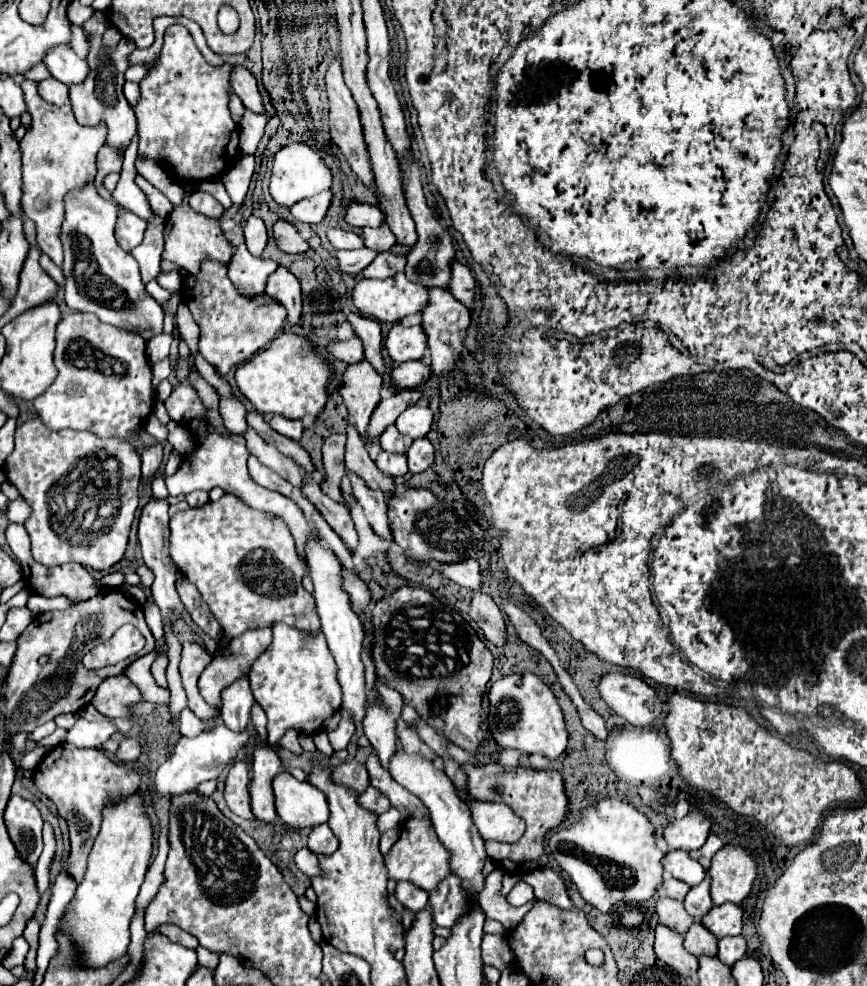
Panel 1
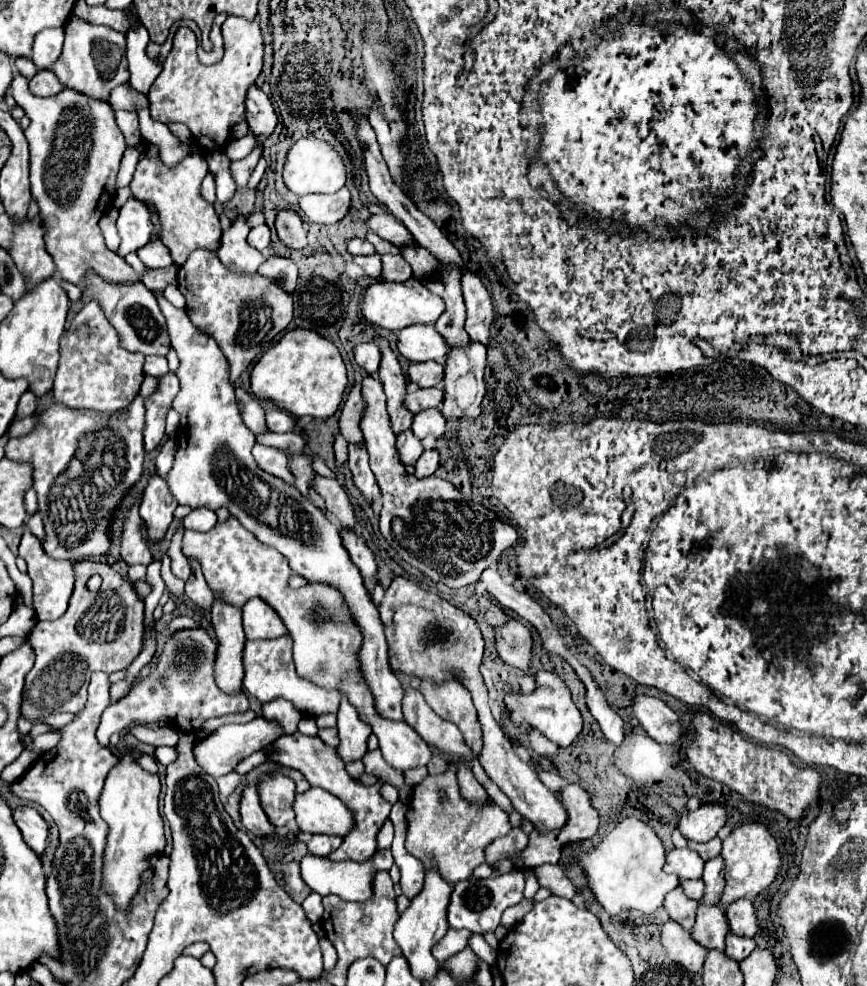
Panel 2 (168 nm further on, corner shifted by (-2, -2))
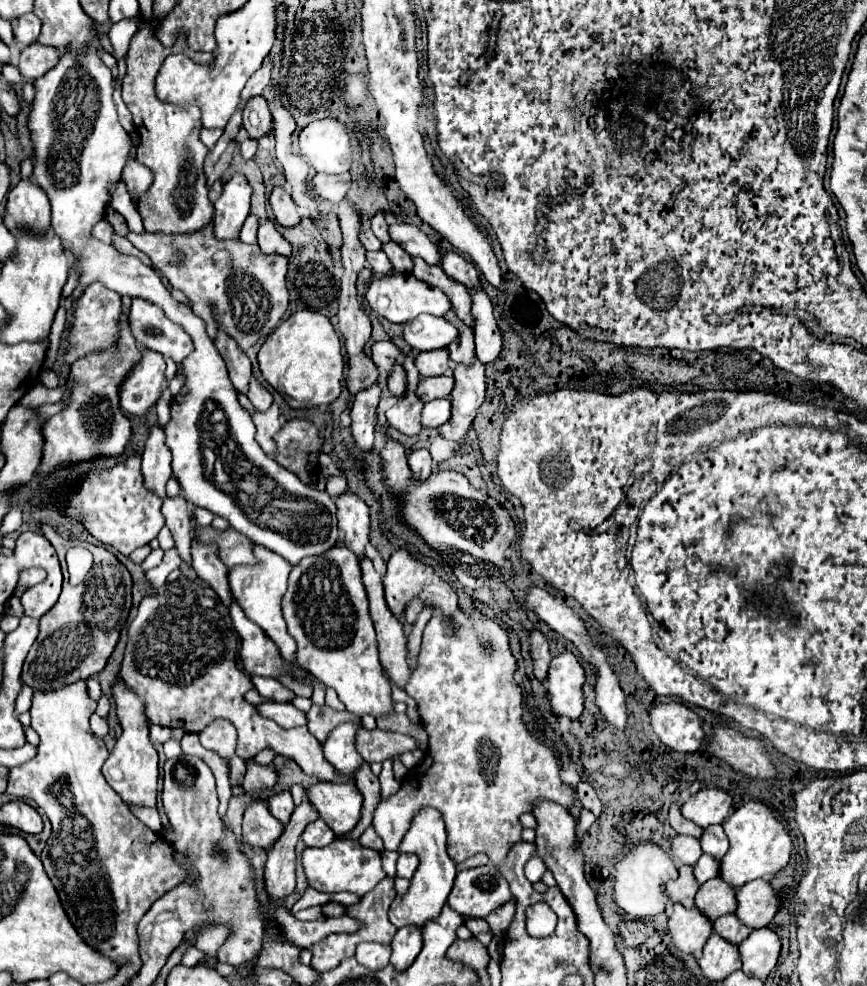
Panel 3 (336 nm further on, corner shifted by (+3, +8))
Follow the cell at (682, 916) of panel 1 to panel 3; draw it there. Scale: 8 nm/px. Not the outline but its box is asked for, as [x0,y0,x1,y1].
[665,866,699,908]

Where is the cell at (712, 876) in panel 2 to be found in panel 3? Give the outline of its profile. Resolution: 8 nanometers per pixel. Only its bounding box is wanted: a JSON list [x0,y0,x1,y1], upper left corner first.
[701,826,729,862]

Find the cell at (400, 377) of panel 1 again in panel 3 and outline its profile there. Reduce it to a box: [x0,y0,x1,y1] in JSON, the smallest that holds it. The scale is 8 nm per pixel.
[415,350,449,376]

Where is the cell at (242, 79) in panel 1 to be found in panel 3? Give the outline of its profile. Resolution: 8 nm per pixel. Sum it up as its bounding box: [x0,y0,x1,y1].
[243,96,271,140]

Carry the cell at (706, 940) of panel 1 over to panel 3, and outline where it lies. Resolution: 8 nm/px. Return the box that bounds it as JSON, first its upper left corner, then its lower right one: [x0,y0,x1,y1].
[695,878,735,922]

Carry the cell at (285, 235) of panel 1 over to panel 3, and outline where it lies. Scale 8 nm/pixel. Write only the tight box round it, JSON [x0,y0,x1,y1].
[271,188,301,228]

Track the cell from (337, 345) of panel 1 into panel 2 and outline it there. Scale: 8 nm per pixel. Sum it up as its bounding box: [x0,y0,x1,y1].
[354,342,380,374]

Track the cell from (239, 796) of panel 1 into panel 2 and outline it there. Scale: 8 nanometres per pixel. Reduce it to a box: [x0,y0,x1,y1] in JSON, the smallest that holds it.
[240,786,276,836]

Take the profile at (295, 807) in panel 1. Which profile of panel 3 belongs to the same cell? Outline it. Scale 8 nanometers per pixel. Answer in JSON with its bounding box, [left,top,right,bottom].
[307,782,363,834]

